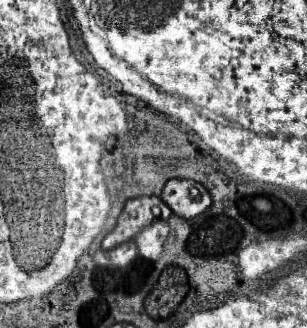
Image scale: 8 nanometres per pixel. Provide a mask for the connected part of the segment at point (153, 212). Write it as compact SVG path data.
M158 196L130 198L130 200L126 200L116 226L102 240L102 248L110 250L126 240L132 240L152 220L168 220L170 214L172 214L172 210Z

